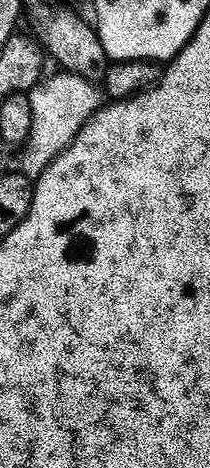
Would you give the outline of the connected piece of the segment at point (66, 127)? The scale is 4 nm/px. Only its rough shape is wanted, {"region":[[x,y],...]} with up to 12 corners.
{"region":[[67,71],[28,97],[32,131],[20,173],[34,180],[102,107]]}

